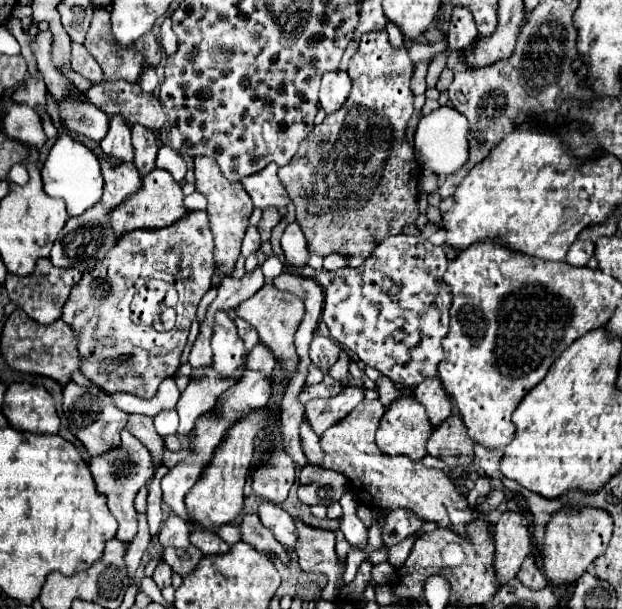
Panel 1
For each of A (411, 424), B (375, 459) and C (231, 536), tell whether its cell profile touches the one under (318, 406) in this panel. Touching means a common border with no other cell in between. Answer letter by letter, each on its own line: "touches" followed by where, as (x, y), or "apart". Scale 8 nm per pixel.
A: apart
B: touches (342, 418)
C: apart

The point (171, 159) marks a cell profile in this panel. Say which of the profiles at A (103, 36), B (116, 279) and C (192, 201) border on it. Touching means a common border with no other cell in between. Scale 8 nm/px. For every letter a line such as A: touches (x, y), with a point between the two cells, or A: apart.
A: apart
B: apart
C: apart

